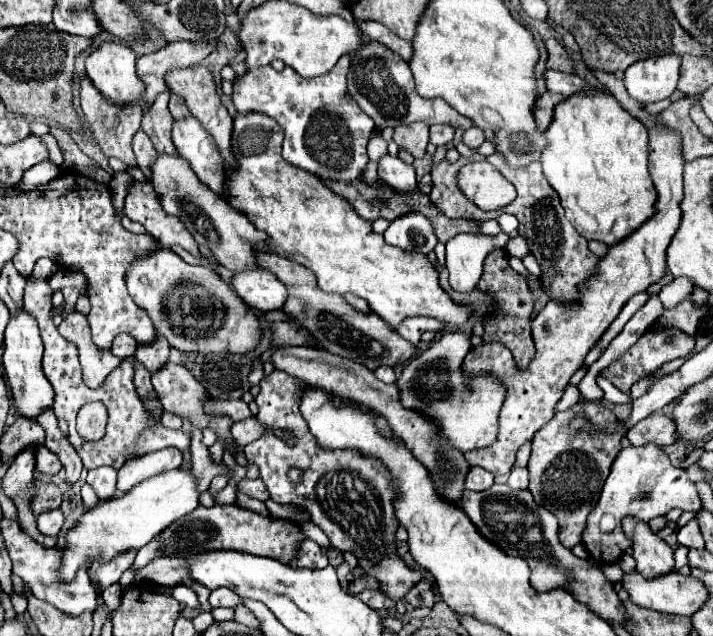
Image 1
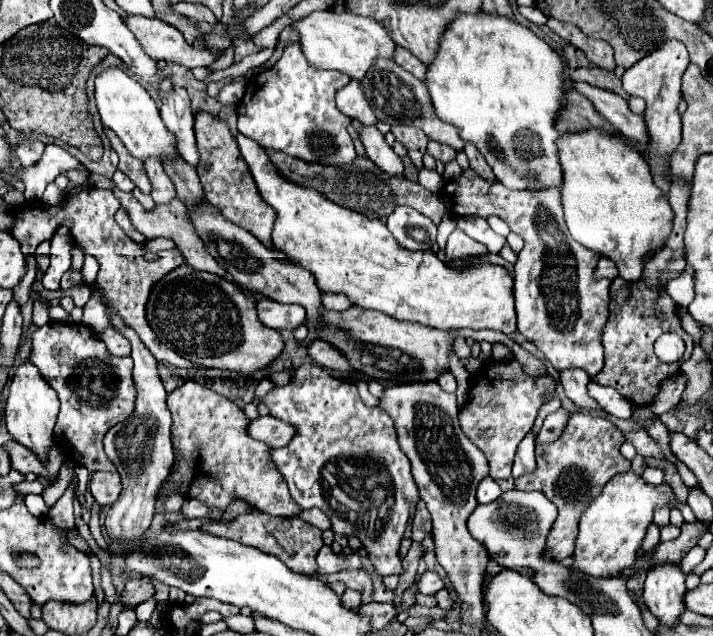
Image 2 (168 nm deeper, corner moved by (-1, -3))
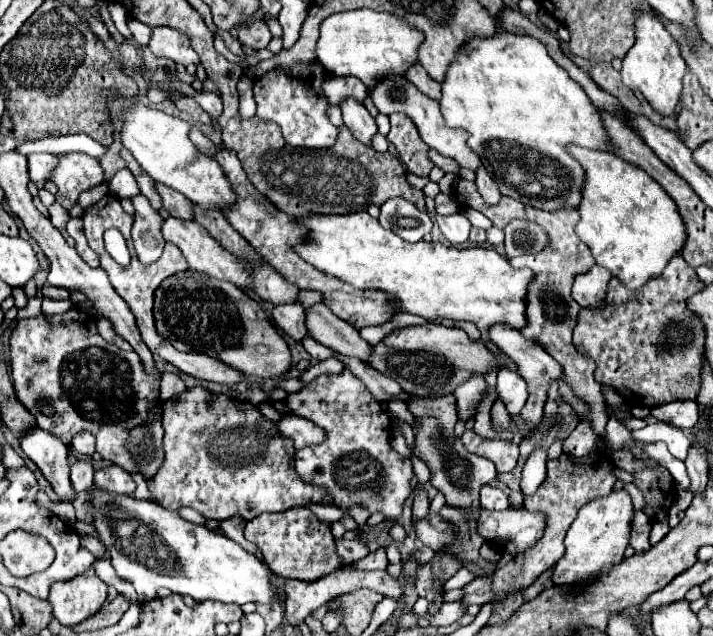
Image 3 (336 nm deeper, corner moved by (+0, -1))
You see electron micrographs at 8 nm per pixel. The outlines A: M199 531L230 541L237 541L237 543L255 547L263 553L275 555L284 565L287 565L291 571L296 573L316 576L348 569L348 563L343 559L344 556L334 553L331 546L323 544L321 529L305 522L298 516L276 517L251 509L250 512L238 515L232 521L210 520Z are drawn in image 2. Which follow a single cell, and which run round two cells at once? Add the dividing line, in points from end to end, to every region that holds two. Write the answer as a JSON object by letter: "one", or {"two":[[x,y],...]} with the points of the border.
{"A":{"two":[[324,544],[315,555],[316,574]]}}

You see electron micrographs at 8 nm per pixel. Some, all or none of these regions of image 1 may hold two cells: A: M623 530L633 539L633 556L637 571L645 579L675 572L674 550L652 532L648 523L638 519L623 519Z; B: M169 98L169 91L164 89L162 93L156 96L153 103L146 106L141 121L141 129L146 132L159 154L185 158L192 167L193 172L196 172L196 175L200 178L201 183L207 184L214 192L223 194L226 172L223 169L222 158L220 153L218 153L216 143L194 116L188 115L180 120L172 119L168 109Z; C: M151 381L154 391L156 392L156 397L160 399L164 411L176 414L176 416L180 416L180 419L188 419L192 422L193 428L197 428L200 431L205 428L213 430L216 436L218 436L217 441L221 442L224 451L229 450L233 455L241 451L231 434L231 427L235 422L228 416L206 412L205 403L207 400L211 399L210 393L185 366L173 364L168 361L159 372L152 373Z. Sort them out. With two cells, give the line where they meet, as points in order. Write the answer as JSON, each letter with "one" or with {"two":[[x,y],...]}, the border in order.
{"A":"one","B":{"two":[[174,120],[171,124],[170,136],[179,156]]},"C":"one"}

